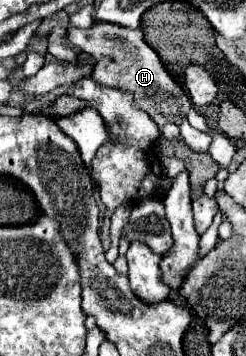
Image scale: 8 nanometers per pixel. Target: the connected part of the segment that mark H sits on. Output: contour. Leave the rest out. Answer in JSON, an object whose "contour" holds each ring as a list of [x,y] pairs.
{"contour":[[[95,22],[87,30],[73,28],[73,26],[67,28],[67,38],[81,52],[95,58],[95,70],[91,74],[91,78],[95,82],[99,82],[101,86],[115,86],[115,88],[131,94],[135,106],[145,110],[159,128],[163,128],[167,122],[181,124],[187,118],[187,114],[193,108],[188,94],[169,76],[169,72],[161,64],[157,52],[149,44],[145,44],[143,32],[139,28],[127,30],[119,24]]]}

